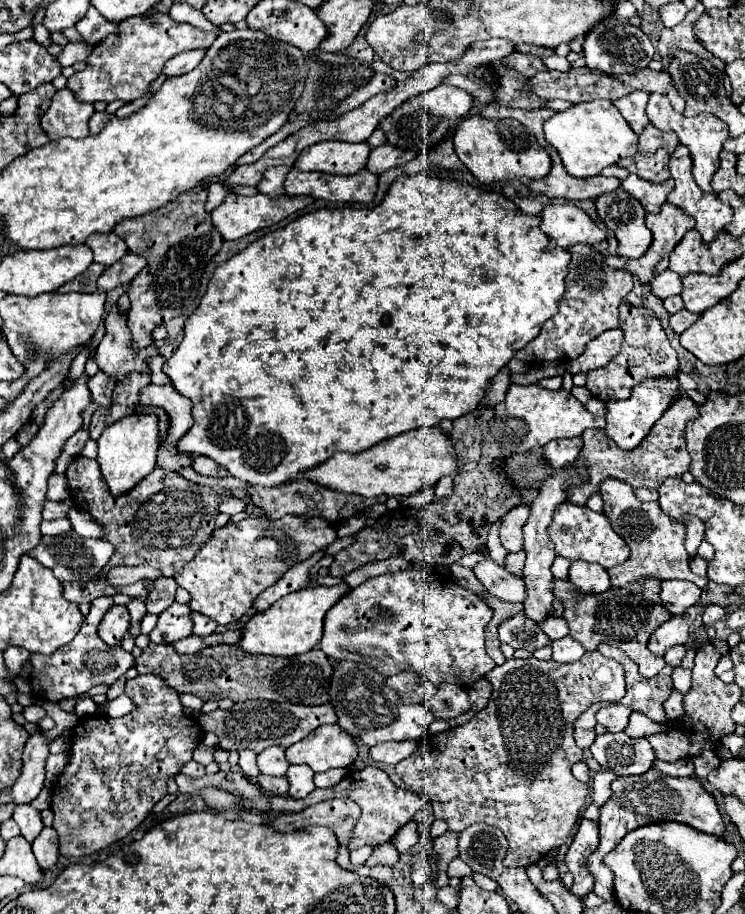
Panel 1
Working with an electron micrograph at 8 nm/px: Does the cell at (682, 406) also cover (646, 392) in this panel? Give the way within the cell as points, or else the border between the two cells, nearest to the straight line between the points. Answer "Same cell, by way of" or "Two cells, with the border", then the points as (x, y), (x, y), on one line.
Two cells, with the border (637, 447), (648, 436), (652, 426), (663, 416), (666, 408), (670, 407), (670, 404), (681, 392)

